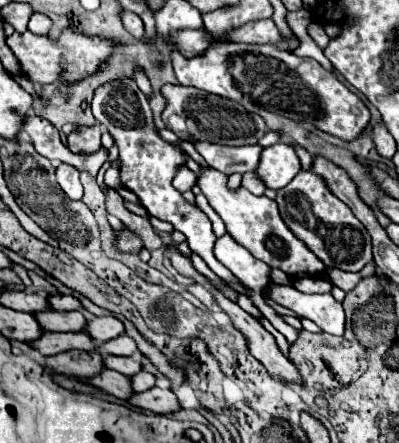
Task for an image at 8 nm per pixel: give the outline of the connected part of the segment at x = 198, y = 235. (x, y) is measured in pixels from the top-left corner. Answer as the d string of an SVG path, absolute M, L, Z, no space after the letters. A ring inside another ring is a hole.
M119 79L119 81L99 87L99 91L93 97L91 107L93 107L93 117L101 125L107 127L107 131L111 133L111 137L115 139L115 143L119 147L121 185L125 189L133 191L137 195L137 199L141 201L141 205L153 217L157 217L161 221L169 221L177 231L187 235L191 251L197 253L217 277L221 277L231 287L237 287L239 283L233 279L233 275L229 275L229 271L225 271L225 267L221 267L221 263L217 263L217 259L213 255L213 245L215 245L217 237L211 229L211 221L199 207L185 201L183 195L179 191L175 191L175 187L171 185L173 177L177 175L177 169L187 163L187 157L185 157L183 147L167 143L165 139L159 137L159 131L153 123L153 113L151 113L149 101L139 91L137 83L133 79Z

